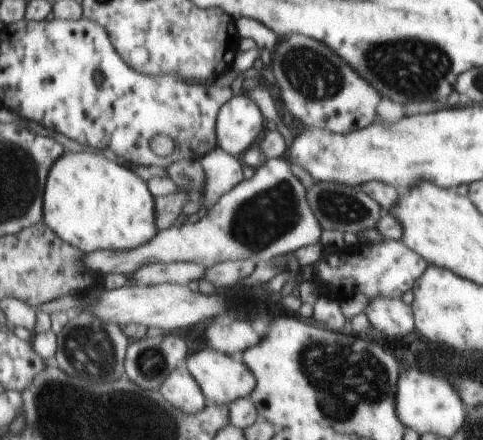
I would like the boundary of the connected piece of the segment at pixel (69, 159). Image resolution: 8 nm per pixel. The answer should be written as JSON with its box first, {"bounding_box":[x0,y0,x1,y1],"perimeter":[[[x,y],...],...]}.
{"bounding_box":[45,151,160,253],"perimeter":[[[94,151],[66,153],[56,161],[51,170],[45,199],[45,223],[63,240],[84,253],[98,251],[128,252],[145,247],[160,233],[157,223],[157,199],[150,193],[148,183],[140,179],[129,168],[122,167],[116,161],[110,161],[106,155]]]}

